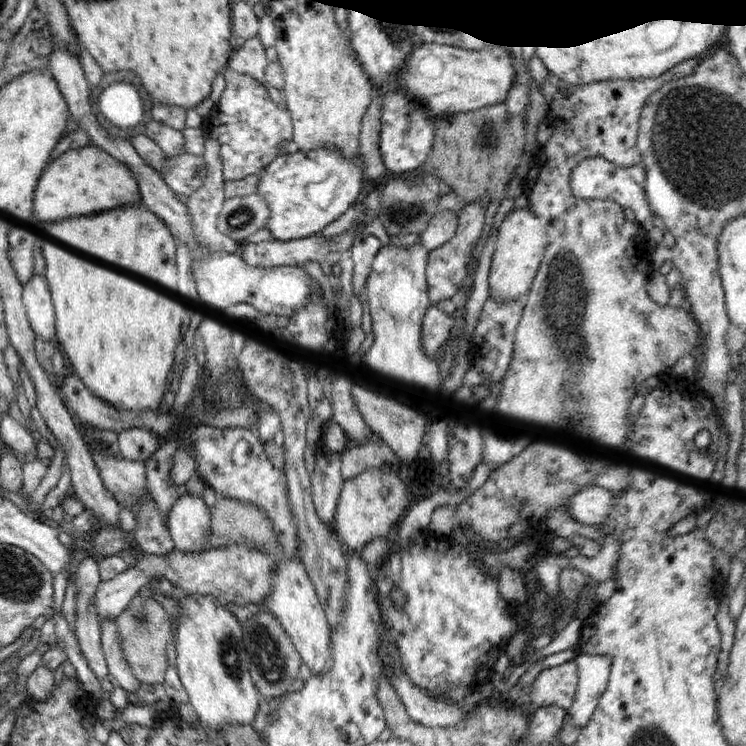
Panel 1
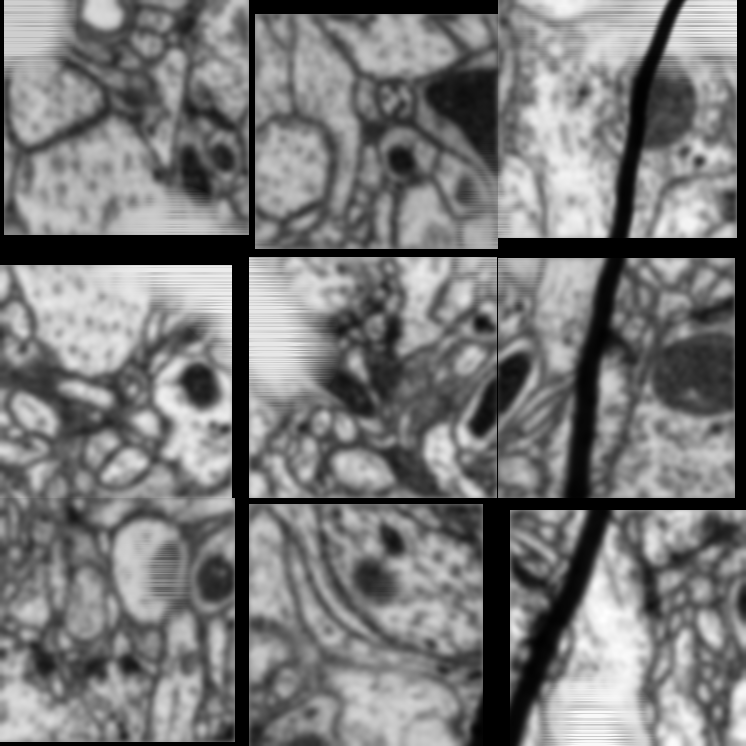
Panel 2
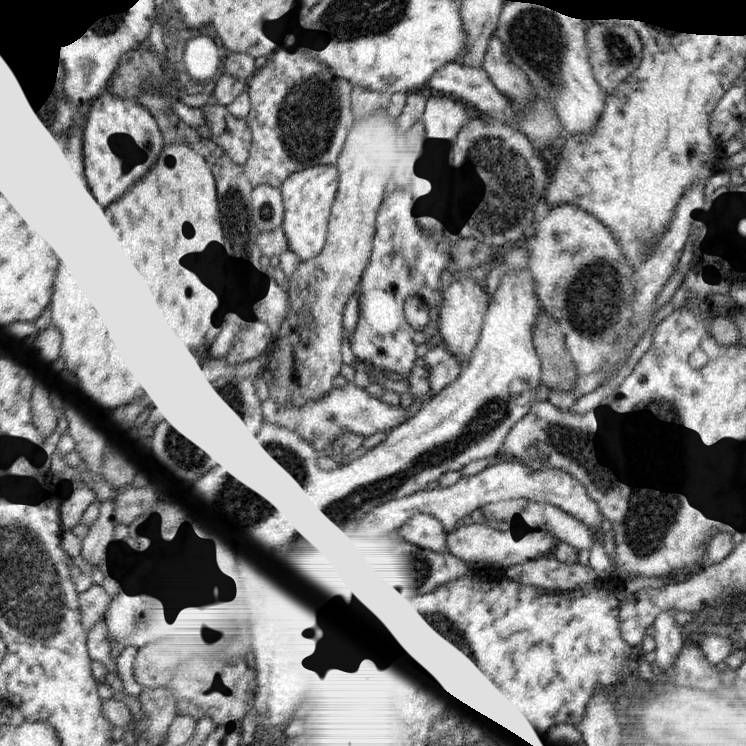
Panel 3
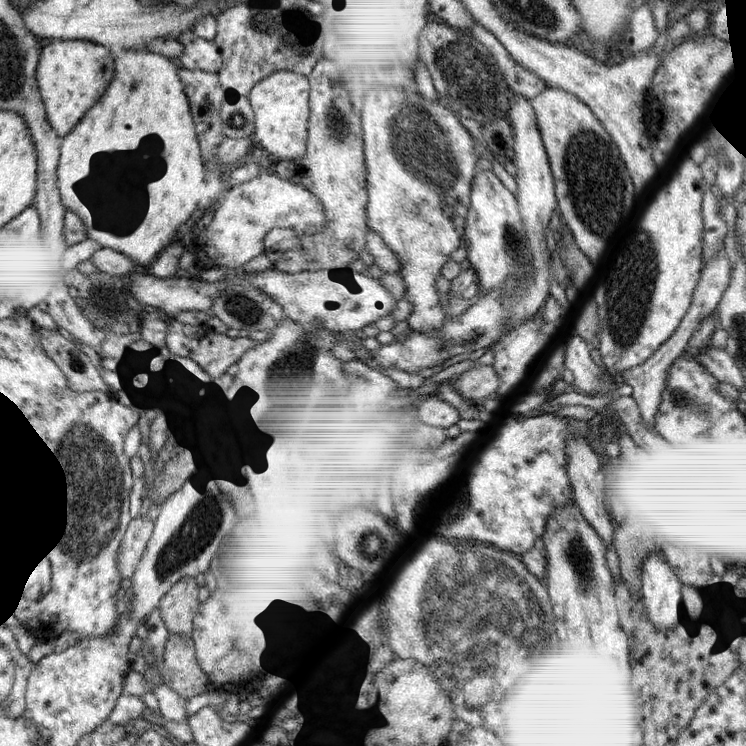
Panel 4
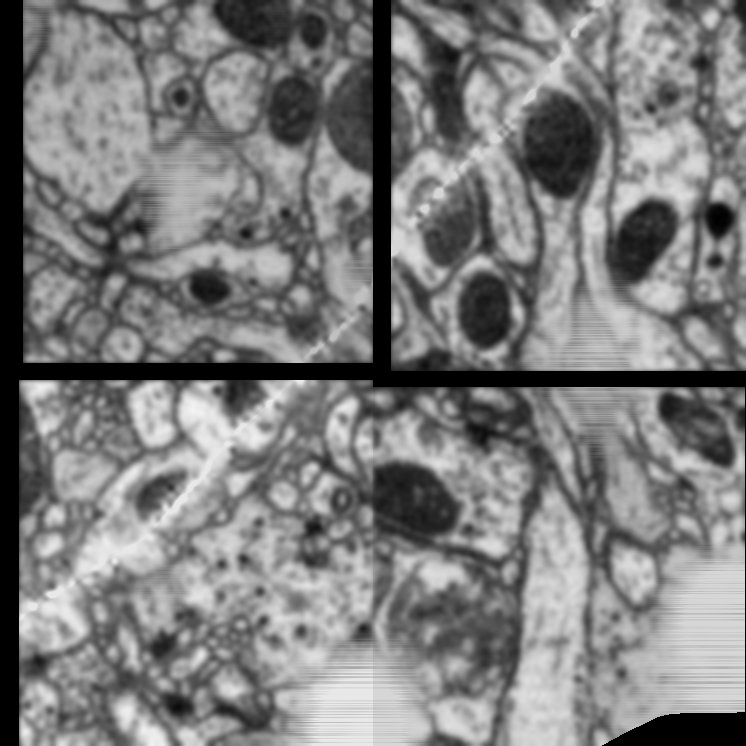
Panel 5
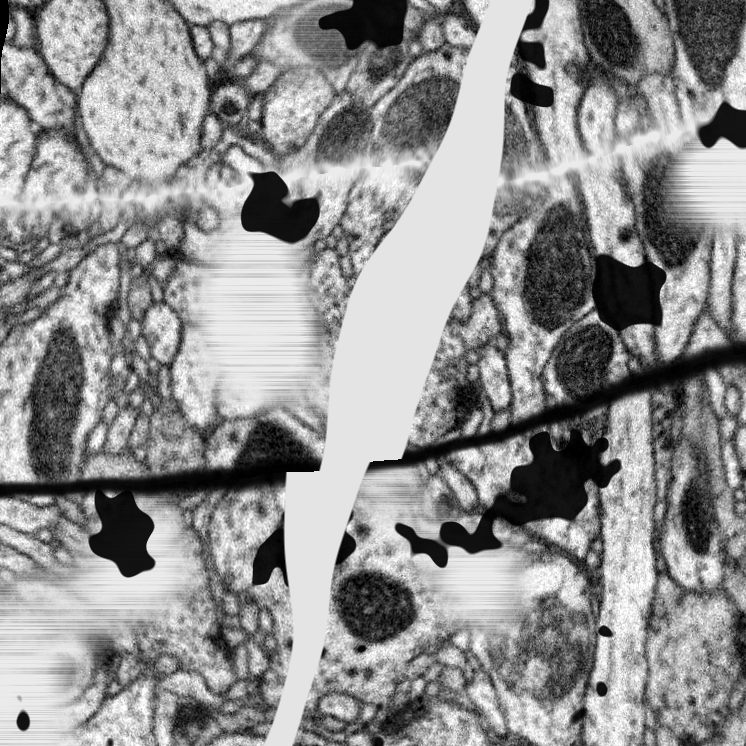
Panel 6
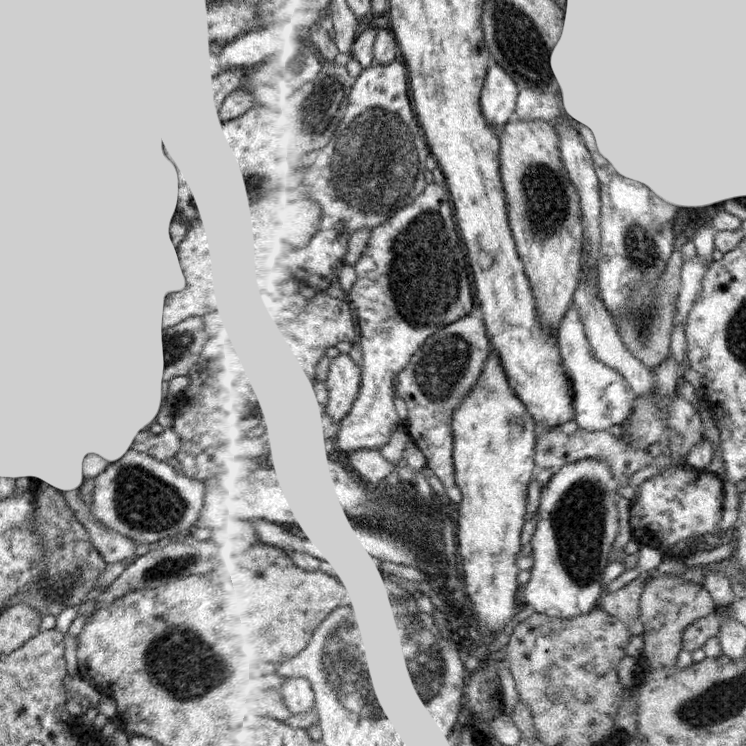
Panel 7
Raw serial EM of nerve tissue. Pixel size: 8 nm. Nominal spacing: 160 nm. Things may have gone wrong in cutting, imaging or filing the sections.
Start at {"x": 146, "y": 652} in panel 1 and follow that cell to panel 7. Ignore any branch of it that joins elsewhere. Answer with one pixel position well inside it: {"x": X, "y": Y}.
{"x": 11, "y": 630}

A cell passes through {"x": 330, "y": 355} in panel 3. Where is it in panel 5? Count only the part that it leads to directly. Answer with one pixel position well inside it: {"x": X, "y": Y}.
{"x": 280, "y": 149}

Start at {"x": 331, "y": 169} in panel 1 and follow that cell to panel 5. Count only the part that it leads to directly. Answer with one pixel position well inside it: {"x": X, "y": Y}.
{"x": 234, "y": 87}

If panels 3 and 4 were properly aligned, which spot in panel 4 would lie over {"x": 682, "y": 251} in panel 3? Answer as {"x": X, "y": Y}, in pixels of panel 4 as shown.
{"x": 646, "y": 113}

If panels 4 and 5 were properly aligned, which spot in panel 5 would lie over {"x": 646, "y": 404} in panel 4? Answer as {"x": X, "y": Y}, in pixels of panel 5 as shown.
{"x": 638, "y": 418}

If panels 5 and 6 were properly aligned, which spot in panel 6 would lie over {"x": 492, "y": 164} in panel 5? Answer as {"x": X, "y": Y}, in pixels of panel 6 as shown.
{"x": 607, "y": 229}

